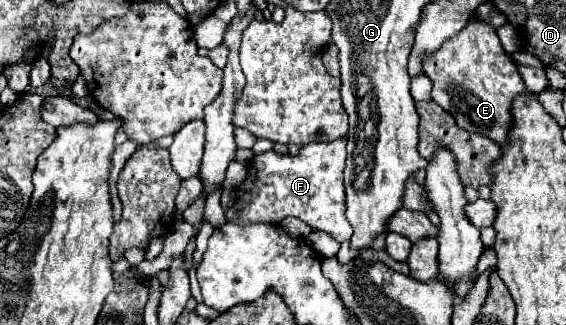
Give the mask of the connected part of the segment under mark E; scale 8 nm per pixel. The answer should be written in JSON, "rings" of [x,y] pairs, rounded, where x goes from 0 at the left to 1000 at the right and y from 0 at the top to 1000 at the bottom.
{"rings":[[[830,52],[827,77],[806,114],[784,126],[784,138],[760,175],[749,175],[746,206],[749,231],[763,249],[763,311],[792,342],[809,391],[859,415],[880,446],[894,440],[898,391],[905,378],[905,305],[933,280],[912,194],[890,163],[876,89],[866,71]]]}

